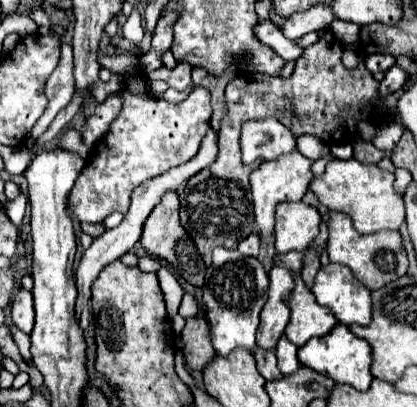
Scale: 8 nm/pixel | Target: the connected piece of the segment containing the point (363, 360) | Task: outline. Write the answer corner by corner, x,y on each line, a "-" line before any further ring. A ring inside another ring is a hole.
337,324
327,336
313,338
309,340
301,350
299,350
299,362
333,378
337,384
349,384
357,390
367,390
373,376
371,376
371,346
357,338
349,326

